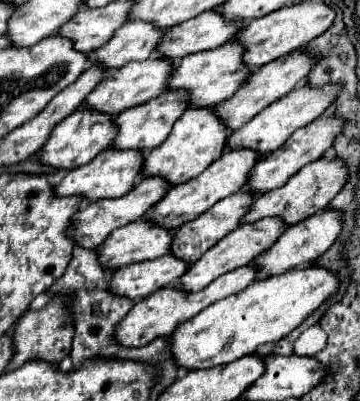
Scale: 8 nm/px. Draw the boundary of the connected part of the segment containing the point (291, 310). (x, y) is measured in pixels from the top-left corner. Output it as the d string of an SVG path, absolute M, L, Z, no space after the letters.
M308 265L290 269L250 283L242 293L230 295L206 307L194 319L182 323L172 337L172 355L180 367L204 369L222 363L232 363L256 351L256 347L284 339L310 313L334 297L340 289L340 279L332 269Z

